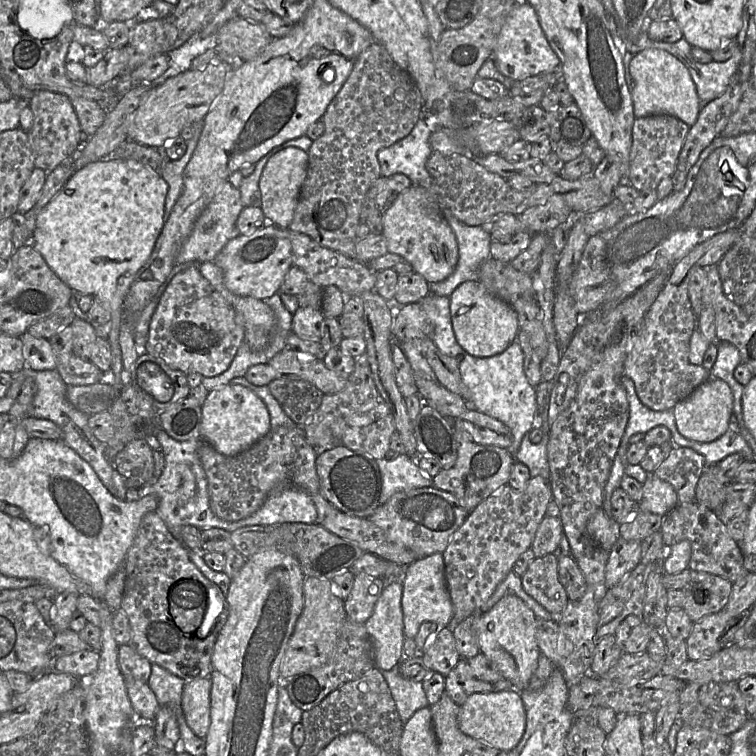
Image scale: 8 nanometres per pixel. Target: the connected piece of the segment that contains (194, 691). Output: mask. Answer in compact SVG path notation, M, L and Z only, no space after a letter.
M210 677L185 683L182 693L182 710L185 722L202 739L206 738L210 725Z

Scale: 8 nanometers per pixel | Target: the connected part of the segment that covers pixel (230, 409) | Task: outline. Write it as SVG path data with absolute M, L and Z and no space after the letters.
M228 383L209 391L201 408L201 438L225 456L236 456L248 450L271 429L269 411L263 400L239 384Z

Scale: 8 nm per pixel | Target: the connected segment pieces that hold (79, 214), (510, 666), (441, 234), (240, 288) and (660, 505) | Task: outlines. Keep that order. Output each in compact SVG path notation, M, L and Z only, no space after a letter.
M101 159L95 162L91 162L79 170L72 173L69 179L66 181L62 189L53 197L53 199L40 211L36 219L36 226L32 234L33 247L43 256L48 266L53 272L66 284L74 293L90 295L93 298L98 299L101 304L109 310L111 314L111 320L107 324L108 327L108 341L112 353L112 369L105 373L105 380L115 387L122 388L122 371L123 360L122 350L119 342L119 333L121 328L121 322L123 318L124 302L129 291L130 285L134 280L134 277L142 265L146 262L150 256L155 242L163 228L164 224L164 207L165 198L168 191L168 185L159 173L152 170L150 167L132 159Z
M509 594L500 599L489 611L482 613L476 622L476 638L482 652L498 669L503 679L508 680L518 690L524 690L537 668L540 653L536 640L536 616L519 597Z
M412 185L400 193L393 205L384 211L382 222L388 252L403 257L428 283L443 281L454 272L458 263L457 240L427 189Z
M267 223L250 235L239 234L218 253L213 262L222 269L228 290L239 296L266 300L279 293L280 286L293 265L289 229Z
M648 473L643 483L643 496L638 503L638 510L665 516L678 505L678 496L672 485L661 480L653 473Z

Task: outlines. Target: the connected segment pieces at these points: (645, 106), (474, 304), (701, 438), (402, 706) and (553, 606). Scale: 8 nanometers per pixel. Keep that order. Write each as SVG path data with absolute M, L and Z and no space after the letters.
M646 48L633 55L630 74L630 92L636 118L670 115L684 122L689 128L695 124L702 106L692 77L680 60L665 50Z
M478 280L460 284L450 298L450 314L458 344L475 357L490 357L502 353L520 331L517 314L501 298L490 293Z
M710 378L699 385L686 399L673 408L676 427L688 440L709 443L722 436L733 413L733 394L729 385L723 380Z
M398 665L391 670L381 670L381 673L390 688L404 726L417 710L432 706L422 682L404 678L399 672Z
M553 553L535 558L521 579L525 592L554 617L565 609L569 599L559 581L558 559Z

